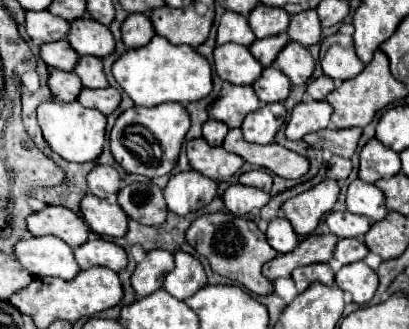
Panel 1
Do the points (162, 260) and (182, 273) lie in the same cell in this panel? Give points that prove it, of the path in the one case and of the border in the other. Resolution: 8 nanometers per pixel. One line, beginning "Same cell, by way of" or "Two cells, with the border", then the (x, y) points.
Two cells, with the border (162, 289), (162, 279), (165, 277), (165, 274), (168, 274), (174, 268), (173, 253)

